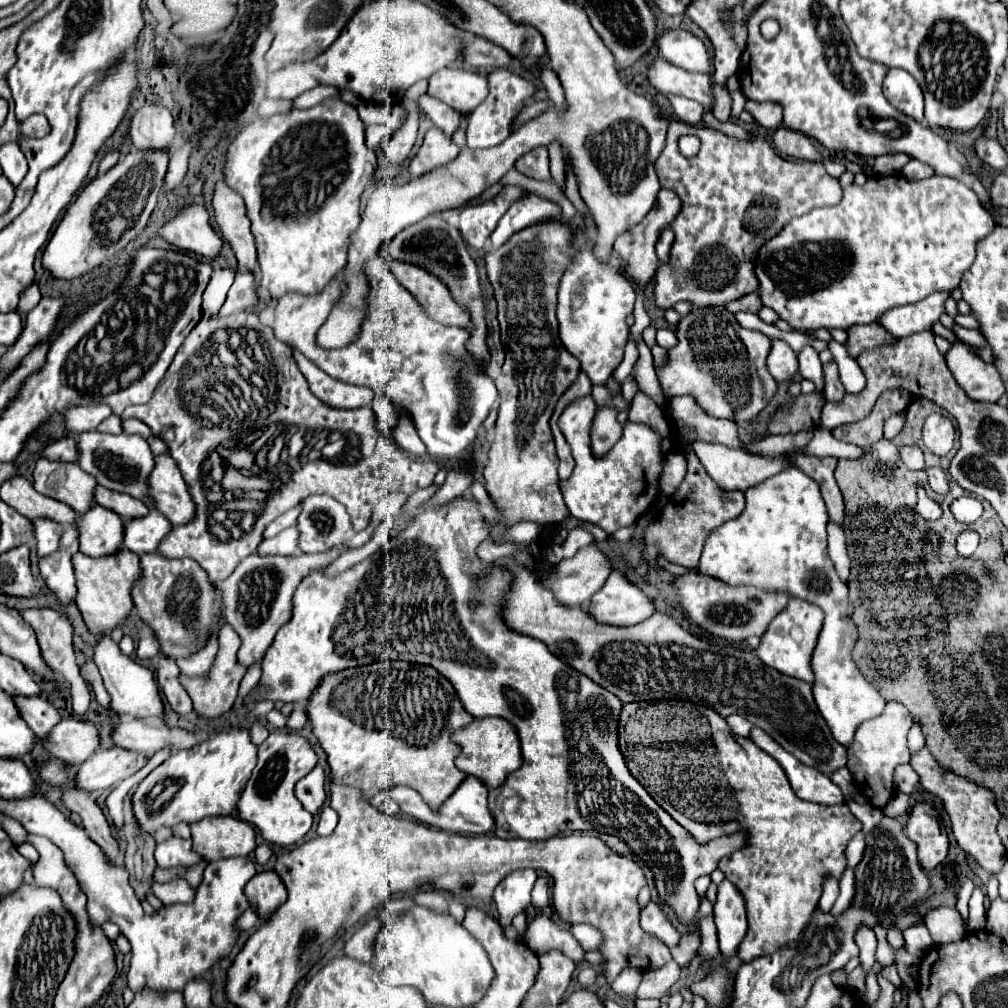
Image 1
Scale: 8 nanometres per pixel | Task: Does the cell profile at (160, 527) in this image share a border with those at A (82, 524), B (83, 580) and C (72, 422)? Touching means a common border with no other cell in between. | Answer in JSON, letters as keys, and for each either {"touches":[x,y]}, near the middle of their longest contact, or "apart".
{"A":{"touches":[123,533]},"B":{"touches":[131,551]},"C":"apart"}

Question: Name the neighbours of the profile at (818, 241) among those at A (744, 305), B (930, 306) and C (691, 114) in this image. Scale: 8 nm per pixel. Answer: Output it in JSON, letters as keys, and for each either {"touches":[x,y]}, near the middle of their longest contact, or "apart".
{"A":{"touches":[761,298]},"B":{"touches":[912,303]},"C":"apart"}

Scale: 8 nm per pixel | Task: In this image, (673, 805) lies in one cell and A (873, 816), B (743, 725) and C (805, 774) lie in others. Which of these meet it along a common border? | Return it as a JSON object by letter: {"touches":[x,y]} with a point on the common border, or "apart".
{"A":{"touches":[854,815]},"B":{"touches":[733,731]},"C":{"touches":[788,779]}}

